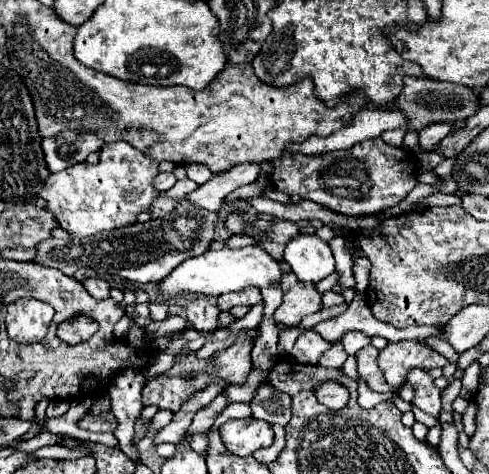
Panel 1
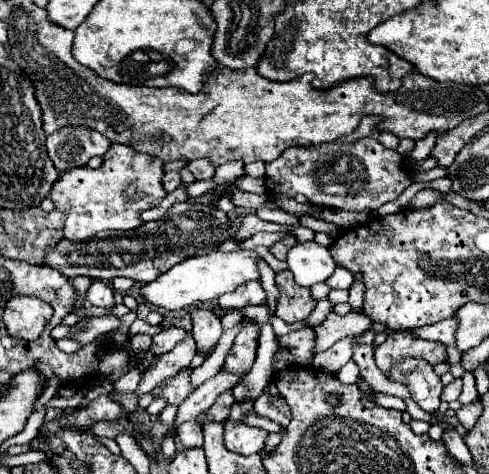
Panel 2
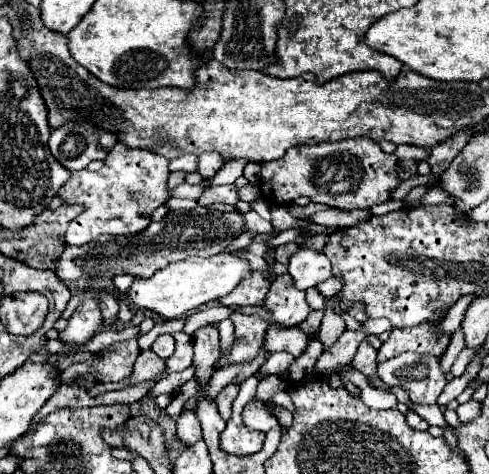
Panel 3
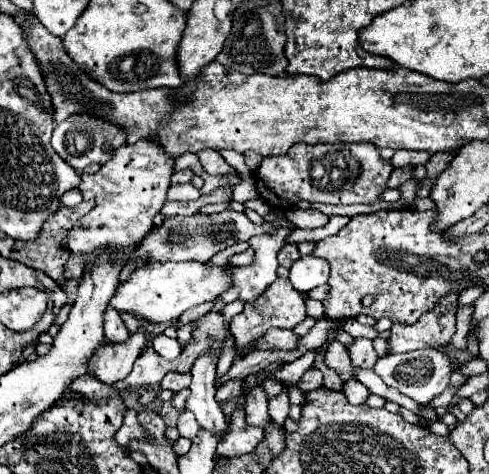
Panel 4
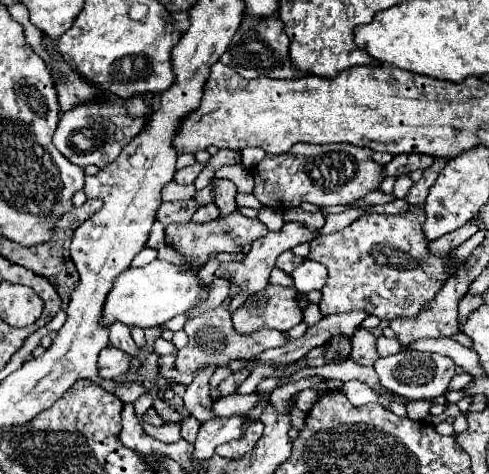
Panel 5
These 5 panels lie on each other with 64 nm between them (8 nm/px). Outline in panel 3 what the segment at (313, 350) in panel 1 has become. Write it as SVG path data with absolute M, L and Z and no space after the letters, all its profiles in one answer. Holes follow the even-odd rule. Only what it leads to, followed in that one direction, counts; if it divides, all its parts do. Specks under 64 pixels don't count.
M268 328L266 332L266 344L264 348L268 352L290 352L294 358L302 356L306 346L310 342L310 334L302 332L300 328L288 328L288 330L276 330L276 328Z

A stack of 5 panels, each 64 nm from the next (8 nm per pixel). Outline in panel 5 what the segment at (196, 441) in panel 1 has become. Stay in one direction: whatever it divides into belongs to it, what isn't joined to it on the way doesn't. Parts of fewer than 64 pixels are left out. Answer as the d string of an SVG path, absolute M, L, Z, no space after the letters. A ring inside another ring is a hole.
M186 416L186 418L182 420L180 428L182 428L182 438L188 440L188 442L194 442L194 440L196 440L196 432L198 432L198 428L200 428L200 422L198 422L194 416Z

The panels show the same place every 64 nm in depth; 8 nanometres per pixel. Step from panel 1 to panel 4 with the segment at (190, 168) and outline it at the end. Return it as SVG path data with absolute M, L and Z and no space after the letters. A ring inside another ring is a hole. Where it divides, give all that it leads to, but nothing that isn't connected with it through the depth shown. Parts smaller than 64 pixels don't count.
M202 150L198 152L200 164L202 168L212 174L212 176L222 176L222 174L234 174L234 170L228 166L228 162L224 160L224 156L216 150Z

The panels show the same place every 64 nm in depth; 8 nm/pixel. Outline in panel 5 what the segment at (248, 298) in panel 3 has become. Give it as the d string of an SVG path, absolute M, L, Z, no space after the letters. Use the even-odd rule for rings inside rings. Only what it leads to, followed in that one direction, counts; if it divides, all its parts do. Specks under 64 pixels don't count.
M288 222L278 232L268 232L266 236L254 240L250 252L246 254L246 260L244 262L228 262L228 264L222 264L222 270L224 270L222 276L230 280L230 298L234 298L240 292L248 292L252 296L252 294L264 290L270 284L270 272L276 266L276 258L280 256L280 252L290 250L290 248L302 244L302 242L310 242L310 240L314 240L316 234L318 232L312 232L312 230L304 228L302 224Z

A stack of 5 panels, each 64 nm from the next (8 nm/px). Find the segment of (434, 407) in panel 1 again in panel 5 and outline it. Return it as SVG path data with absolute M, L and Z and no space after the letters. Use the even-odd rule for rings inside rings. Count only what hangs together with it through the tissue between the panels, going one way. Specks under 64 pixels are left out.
M400 350L398 354L378 358L374 364L376 374L380 376L380 382L400 394L406 396L408 400L430 400L434 396L442 396L448 390L448 384L452 380L454 372L454 362L448 356L442 354L430 354L430 352L418 352L418 350Z

